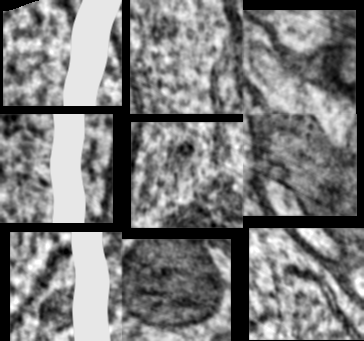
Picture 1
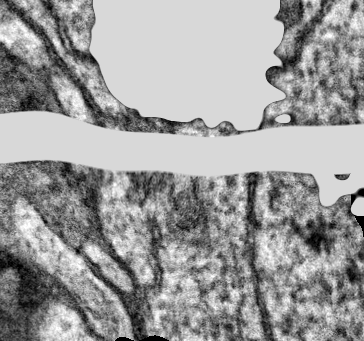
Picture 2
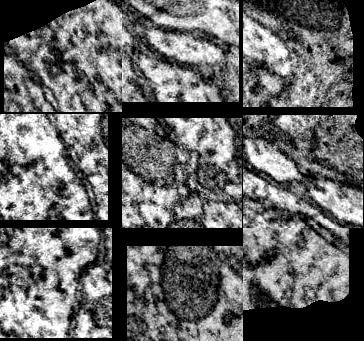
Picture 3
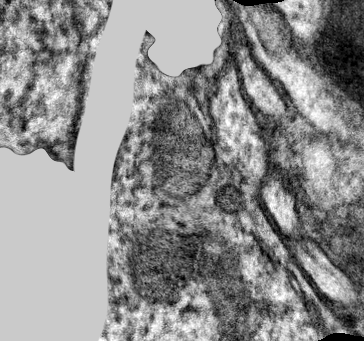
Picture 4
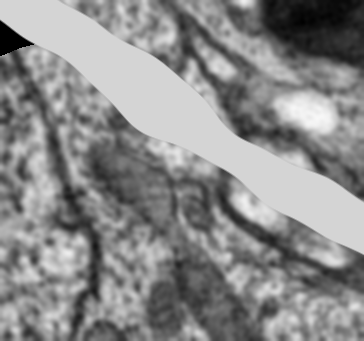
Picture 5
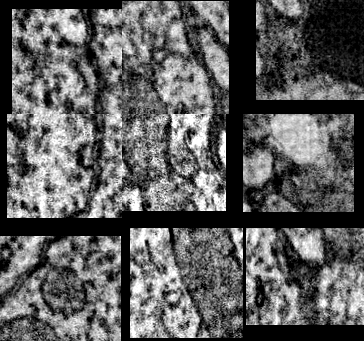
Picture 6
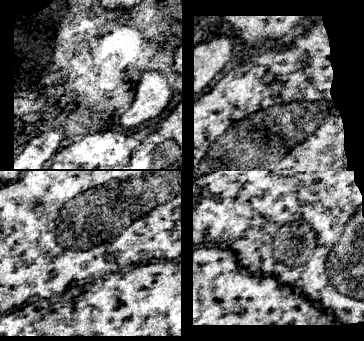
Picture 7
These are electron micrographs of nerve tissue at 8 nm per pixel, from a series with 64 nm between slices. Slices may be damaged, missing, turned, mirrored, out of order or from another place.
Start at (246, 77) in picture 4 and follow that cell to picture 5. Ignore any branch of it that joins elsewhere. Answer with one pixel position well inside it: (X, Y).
(221, 66)

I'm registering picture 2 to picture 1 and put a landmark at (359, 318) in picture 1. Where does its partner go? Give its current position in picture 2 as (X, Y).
(37, 11)

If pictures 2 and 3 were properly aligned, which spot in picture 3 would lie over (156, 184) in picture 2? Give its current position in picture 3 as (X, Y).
(191, 171)

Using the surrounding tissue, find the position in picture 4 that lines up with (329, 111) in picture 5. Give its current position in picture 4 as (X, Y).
(333, 166)

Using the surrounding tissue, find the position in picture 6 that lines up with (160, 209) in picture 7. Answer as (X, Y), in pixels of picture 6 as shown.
(122, 155)

